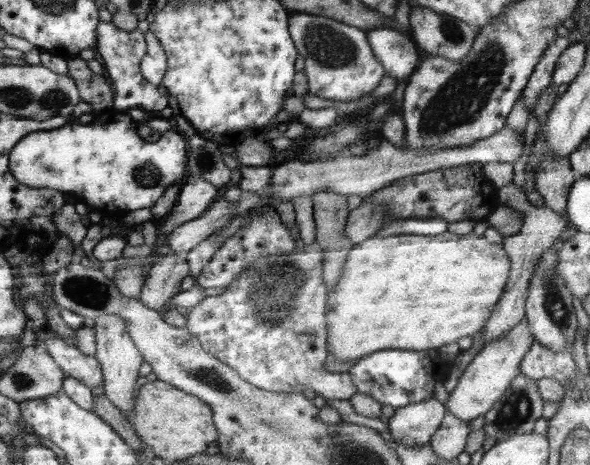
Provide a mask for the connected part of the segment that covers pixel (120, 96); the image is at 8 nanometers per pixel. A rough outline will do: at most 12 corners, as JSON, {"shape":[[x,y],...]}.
{"shape":[[98,24],[95,54],[112,107],[162,111],[166,97],[142,77],[144,36]]}

